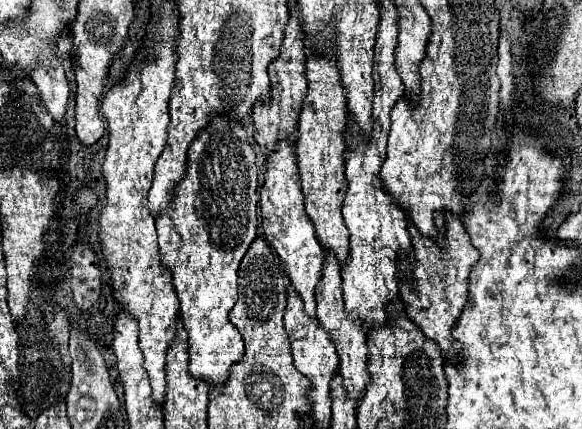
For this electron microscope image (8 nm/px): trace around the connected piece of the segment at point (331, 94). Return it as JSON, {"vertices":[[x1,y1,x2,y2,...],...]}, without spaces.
{"vertices":[[307,59,305,77,309,81,309,89,299,115,299,137,295,149,305,197,305,213,315,225,321,247,335,253,339,265,345,267,349,259,349,231,341,215,347,195,345,143,341,143,341,135,337,135,337,131,345,127,345,99,341,99,341,83,333,83,333,63,329,63,329,59]]}

